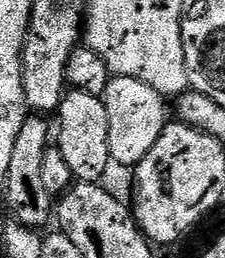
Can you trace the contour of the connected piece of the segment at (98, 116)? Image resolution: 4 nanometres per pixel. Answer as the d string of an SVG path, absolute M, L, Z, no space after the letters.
M71 89L63 95L58 111L60 134L56 136L56 146L68 163L71 177L78 182L99 183L111 167L108 150L108 112L101 97Z

